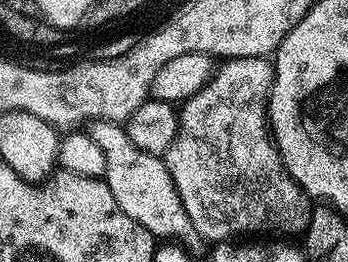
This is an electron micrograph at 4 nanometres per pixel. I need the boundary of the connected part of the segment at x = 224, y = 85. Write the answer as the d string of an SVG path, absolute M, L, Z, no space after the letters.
M232 57L224 60L223 65L214 70L211 78L193 95L188 101L182 102L177 113L177 128L175 138L171 141L171 146L167 148L165 160L167 170L177 187L177 195L181 195L181 203L193 219L193 227L208 243L227 243L232 239L239 239L242 233L299 233L306 234L307 224L311 218L312 202L309 200L303 188L287 173L287 168L283 166L283 160L279 154L279 149L275 145L275 139L271 136L271 126L267 120L267 98L271 96L271 84L275 78L275 70L272 62L267 57Z

